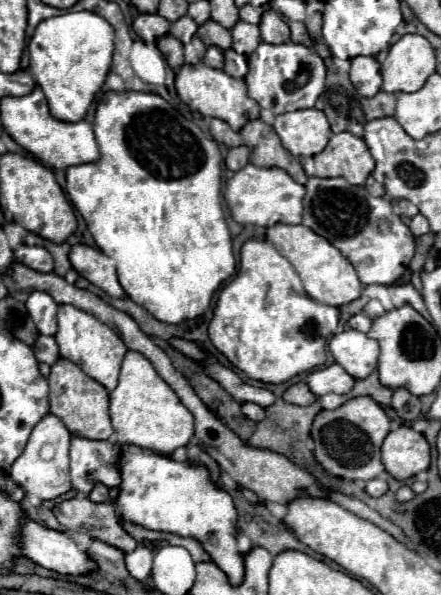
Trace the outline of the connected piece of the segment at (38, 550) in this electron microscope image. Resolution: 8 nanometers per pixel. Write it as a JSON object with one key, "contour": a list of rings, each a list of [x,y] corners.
{"contour":[[[28,521],[22,529],[22,553],[60,575],[88,575],[98,569],[98,563],[66,533],[52,531],[34,521]]]}

